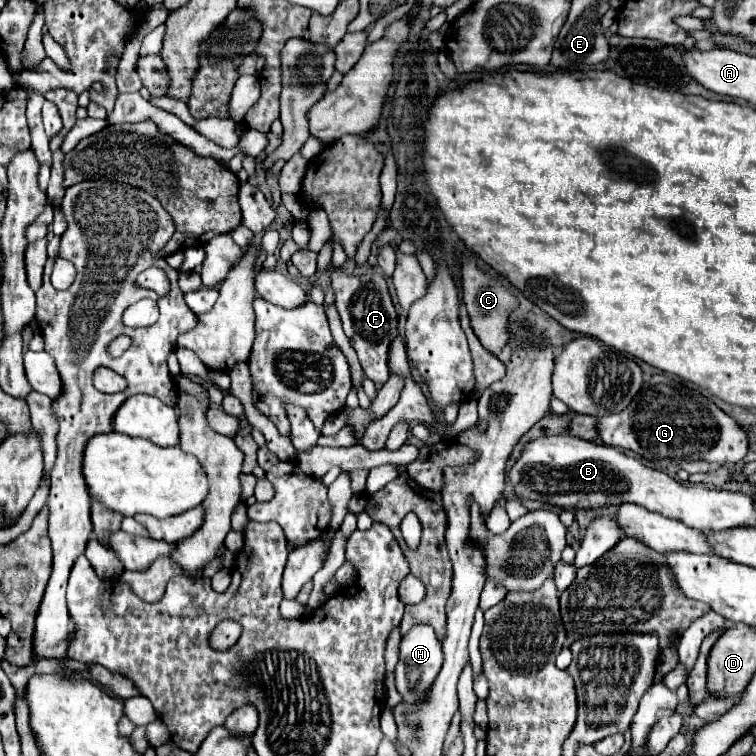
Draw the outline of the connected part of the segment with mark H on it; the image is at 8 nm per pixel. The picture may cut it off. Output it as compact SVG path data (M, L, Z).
M416 624L414 628L410 628L400 642L400 660L396 666L396 686L398 692L402 694L402 700L422 700L422 696L426 694L426 690L432 686L434 678L438 676L442 668L442 642L438 640L438 636L434 634L434 628L426 626L426 624Z

